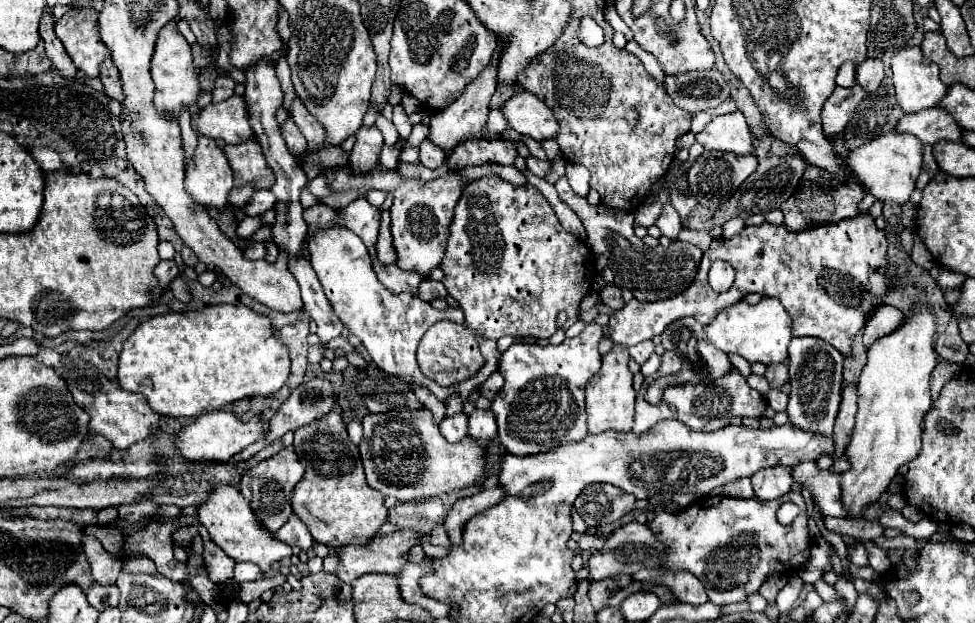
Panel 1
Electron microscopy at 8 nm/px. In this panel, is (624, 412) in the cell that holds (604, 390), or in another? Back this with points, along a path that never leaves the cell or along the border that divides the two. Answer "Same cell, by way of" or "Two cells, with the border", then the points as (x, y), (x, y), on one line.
Same cell, by way of (614, 412)

